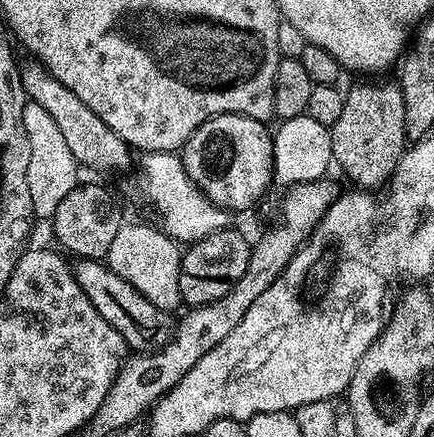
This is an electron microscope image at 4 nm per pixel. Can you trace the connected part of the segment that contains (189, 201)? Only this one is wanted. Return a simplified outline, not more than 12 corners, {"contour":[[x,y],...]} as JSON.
{"contour":[[144,153],[139,190],[180,244],[228,229],[178,153]]}

